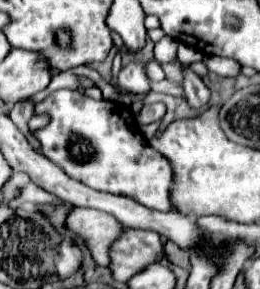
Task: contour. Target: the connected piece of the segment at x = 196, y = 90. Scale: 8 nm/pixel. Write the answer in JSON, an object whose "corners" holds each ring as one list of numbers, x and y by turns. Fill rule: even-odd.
{"corners":[[185,67,185,81,183,81,183,91,185,91,185,99,189,103,189,107,193,109,201,109,209,103,209,89,207,85,201,81,201,77,197,73,193,73,189,67]]}

